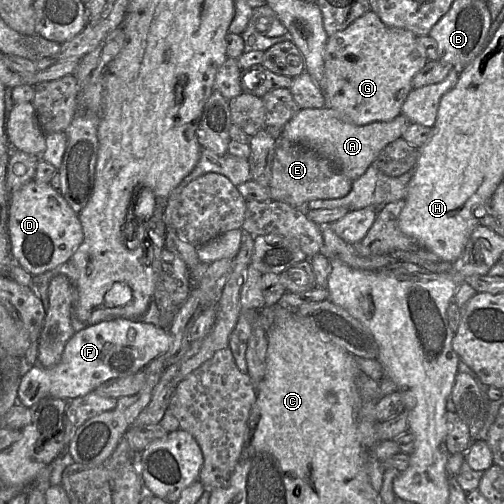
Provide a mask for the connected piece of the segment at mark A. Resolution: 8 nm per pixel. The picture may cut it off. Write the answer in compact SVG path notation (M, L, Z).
M323 108L300 109L282 128L281 137L309 148L330 160L348 179L358 179L391 142L402 137L409 125L402 114L391 121L372 122L358 126L346 120L336 110Z

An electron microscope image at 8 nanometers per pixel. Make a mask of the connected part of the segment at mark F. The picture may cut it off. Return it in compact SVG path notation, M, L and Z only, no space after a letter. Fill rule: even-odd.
M115 318L112 320L105 320L105 321L95 323L93 325L89 325L75 332L74 335L68 340L68 342L66 343L65 349L63 351L61 360L57 365L55 365L52 368L41 368L38 365L27 367L28 371L23 374L20 384L19 384L19 388L18 388L18 392L17 392L18 403L20 403L21 405L27 408L30 408L34 404L38 403L41 399L46 398L46 397L60 398L63 400L70 401L77 397L84 396L94 391L98 386L100 386L102 383L108 380L111 380L113 378L129 376L129 375L137 373L138 371L143 370L143 368L147 364L151 363L156 357L168 351L171 344L172 344L172 337L171 337L169 330L163 329L160 326L156 326L152 323L141 321L139 319Z

